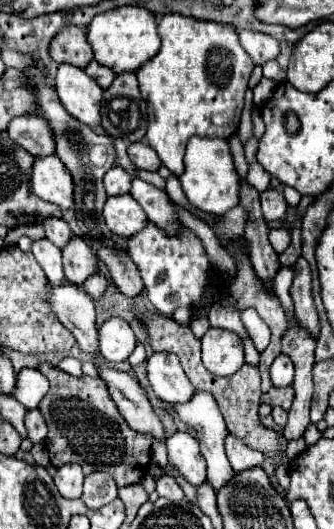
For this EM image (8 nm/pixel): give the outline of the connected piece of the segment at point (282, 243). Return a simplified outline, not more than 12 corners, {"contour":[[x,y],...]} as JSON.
{"contour":[[283,228],[269,232],[269,242],[275,252],[291,244],[291,234]]}

